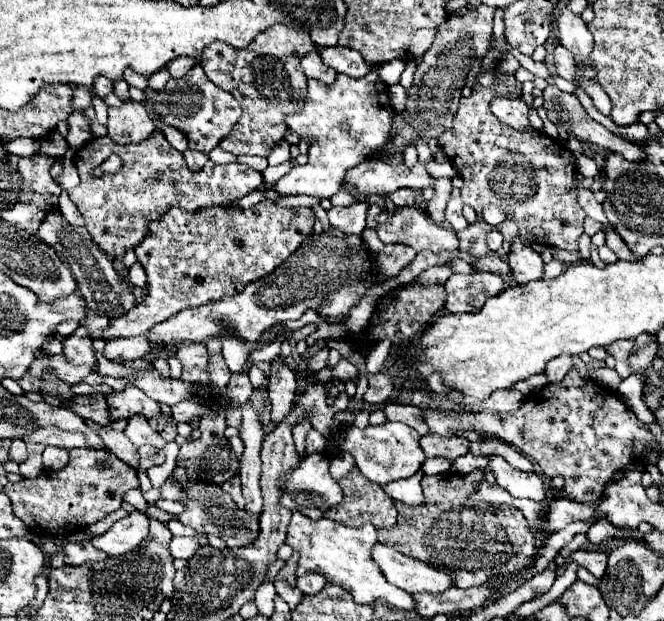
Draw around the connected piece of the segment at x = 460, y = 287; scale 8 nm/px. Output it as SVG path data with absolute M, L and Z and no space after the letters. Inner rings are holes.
M472 272L472 274L452 274L446 284L446 312L462 314L462 312L476 312L488 296L496 296L496 292L504 290L502 276Z

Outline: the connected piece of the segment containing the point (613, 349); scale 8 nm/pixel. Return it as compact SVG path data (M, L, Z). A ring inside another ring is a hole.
M616 340L612 344L606 346L606 350L618 360L616 364L616 372L626 378L630 372L628 372L628 358L632 354L632 348L634 348L634 340Z

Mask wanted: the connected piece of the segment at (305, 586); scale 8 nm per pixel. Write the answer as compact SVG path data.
M306 574L306 576L298 578L298 588L304 594L318 594L324 588L324 584L326 584L326 580L322 576L316 576L316 574Z

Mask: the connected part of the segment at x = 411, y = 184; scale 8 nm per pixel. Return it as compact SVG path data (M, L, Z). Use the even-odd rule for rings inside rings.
M416 140L416 142L418 142L418 164L414 168L409 168L404 163L393 166L382 162L382 160L366 160L366 162L362 162L362 164L358 164L358 166L354 166L346 172L346 176L344 176L346 180L342 182L342 188L354 190L352 196L358 200L360 196L370 196L370 194L386 196L386 194L390 194L394 190L400 190L400 188L422 190L426 186L434 186L436 180L430 178L428 172L426 172L426 162L432 160L432 152L428 148L428 142L424 142L424 140Z

